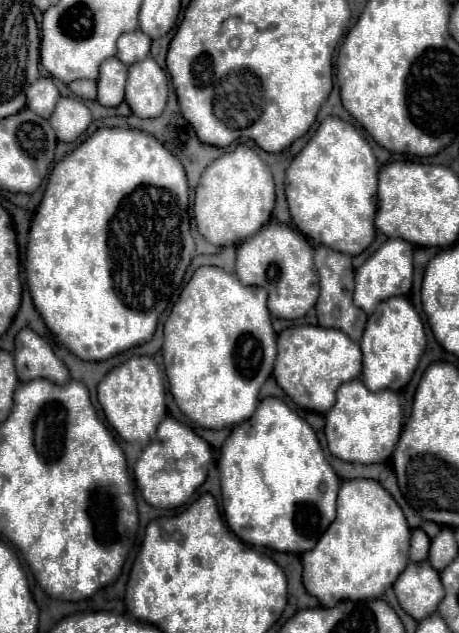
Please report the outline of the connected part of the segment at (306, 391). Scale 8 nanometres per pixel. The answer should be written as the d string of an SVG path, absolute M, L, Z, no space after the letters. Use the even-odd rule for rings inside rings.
M318 325L290 327L277 336L277 357L274 365L276 383L302 409L326 413L334 407L336 389L360 377L362 351L360 345L340 329L324 329Z

